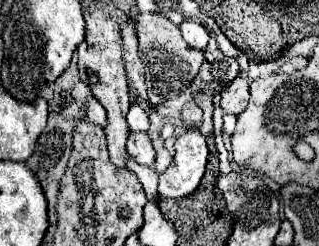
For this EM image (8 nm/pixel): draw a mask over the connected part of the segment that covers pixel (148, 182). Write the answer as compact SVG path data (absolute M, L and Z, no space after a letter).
M131 156L125 158L125 166L127 166L131 172L135 172L135 176L139 178L147 200L149 200L149 202L159 200L159 194L157 194L157 178L159 178L159 174L157 174L153 168L149 168L149 166L137 164L135 158L131 158Z

